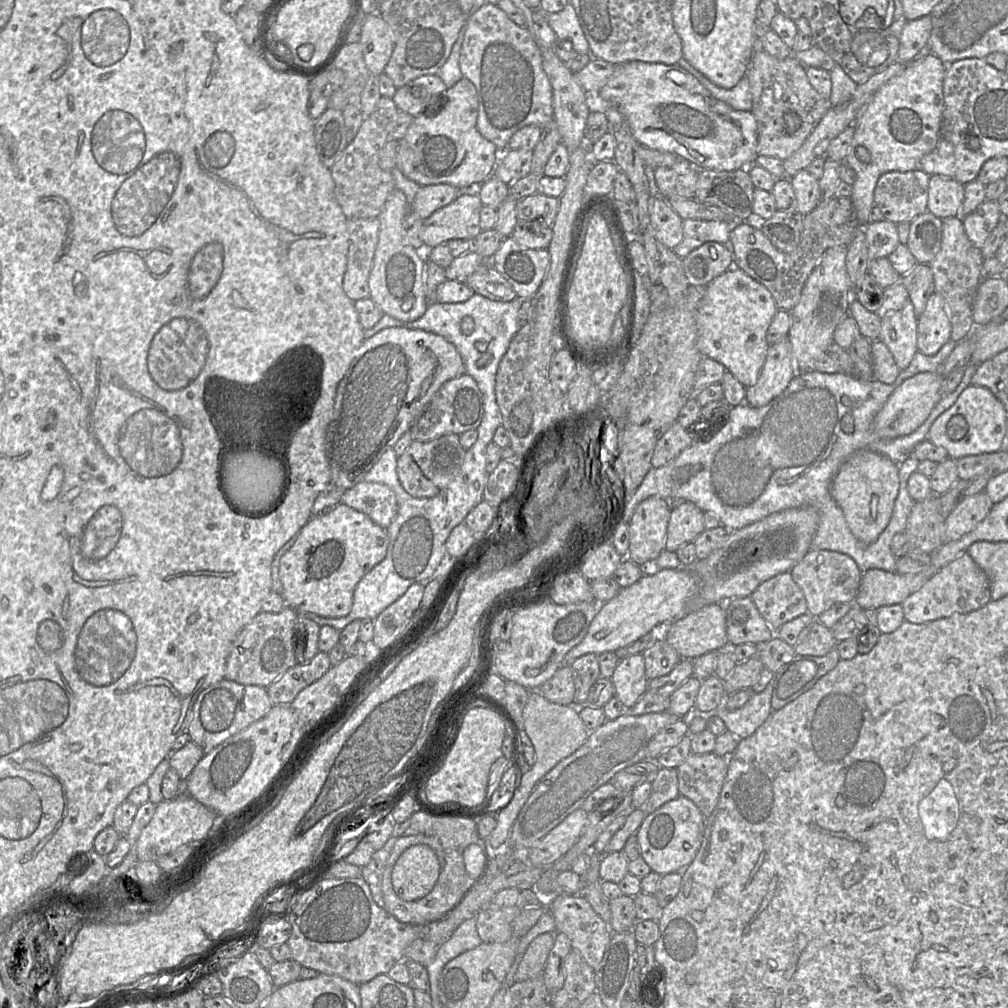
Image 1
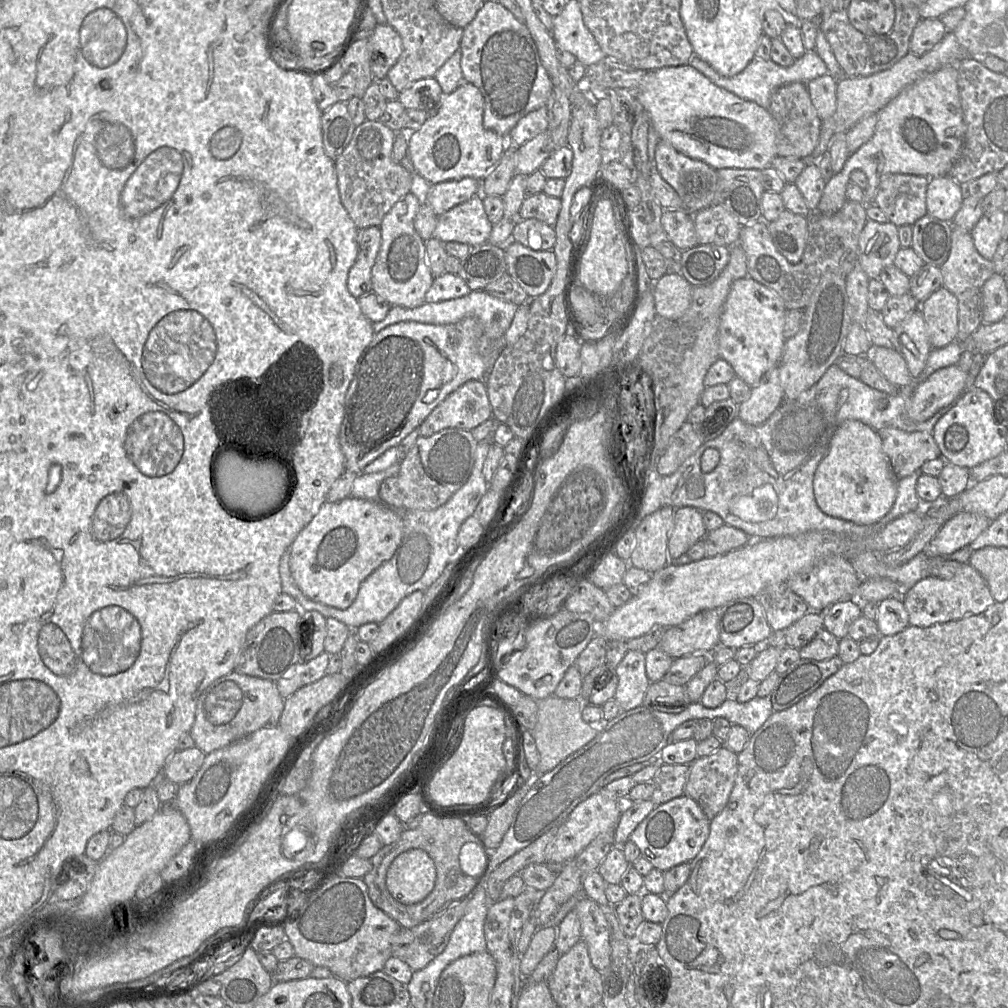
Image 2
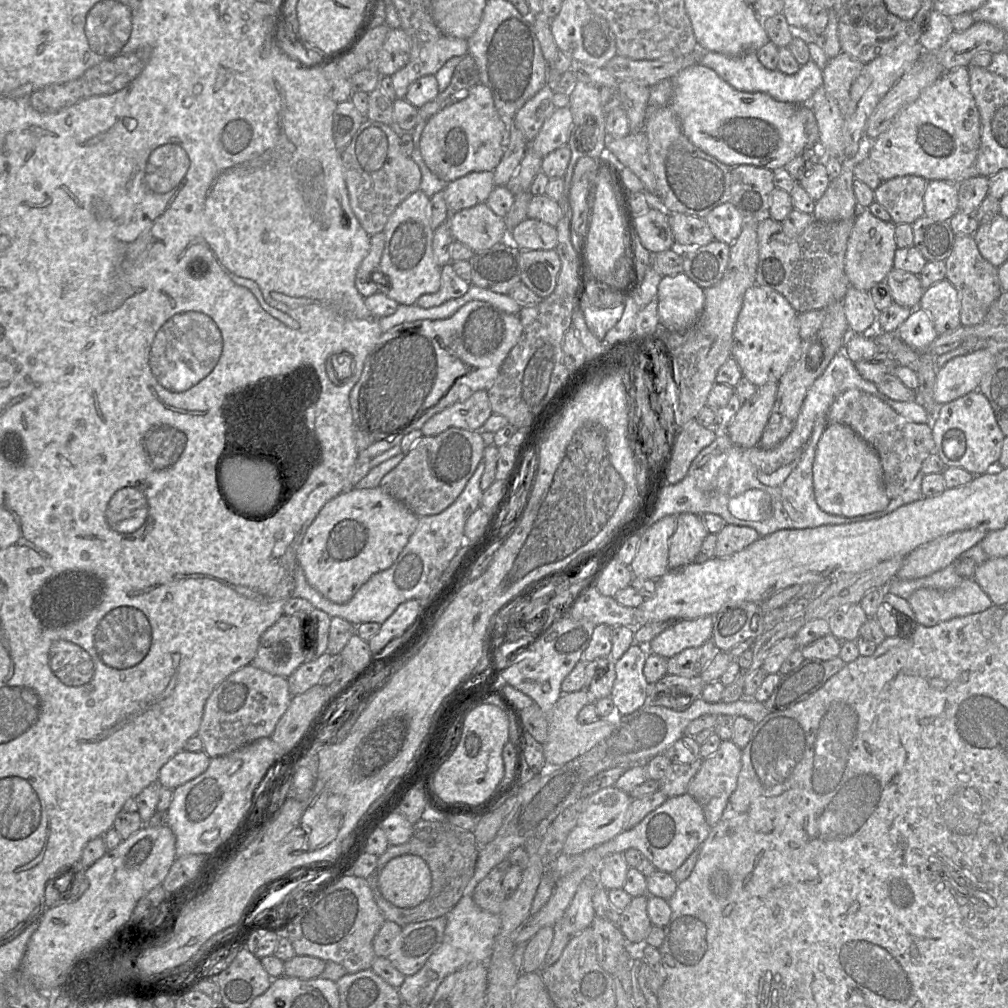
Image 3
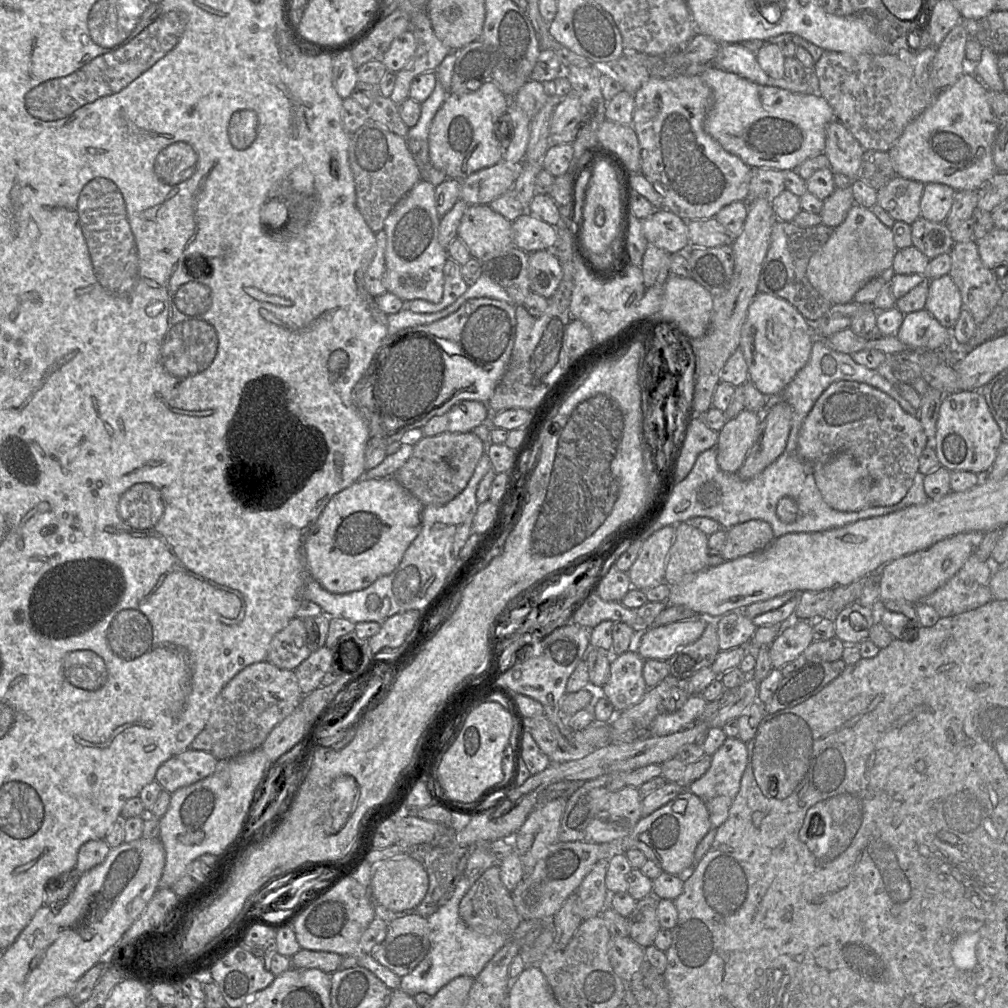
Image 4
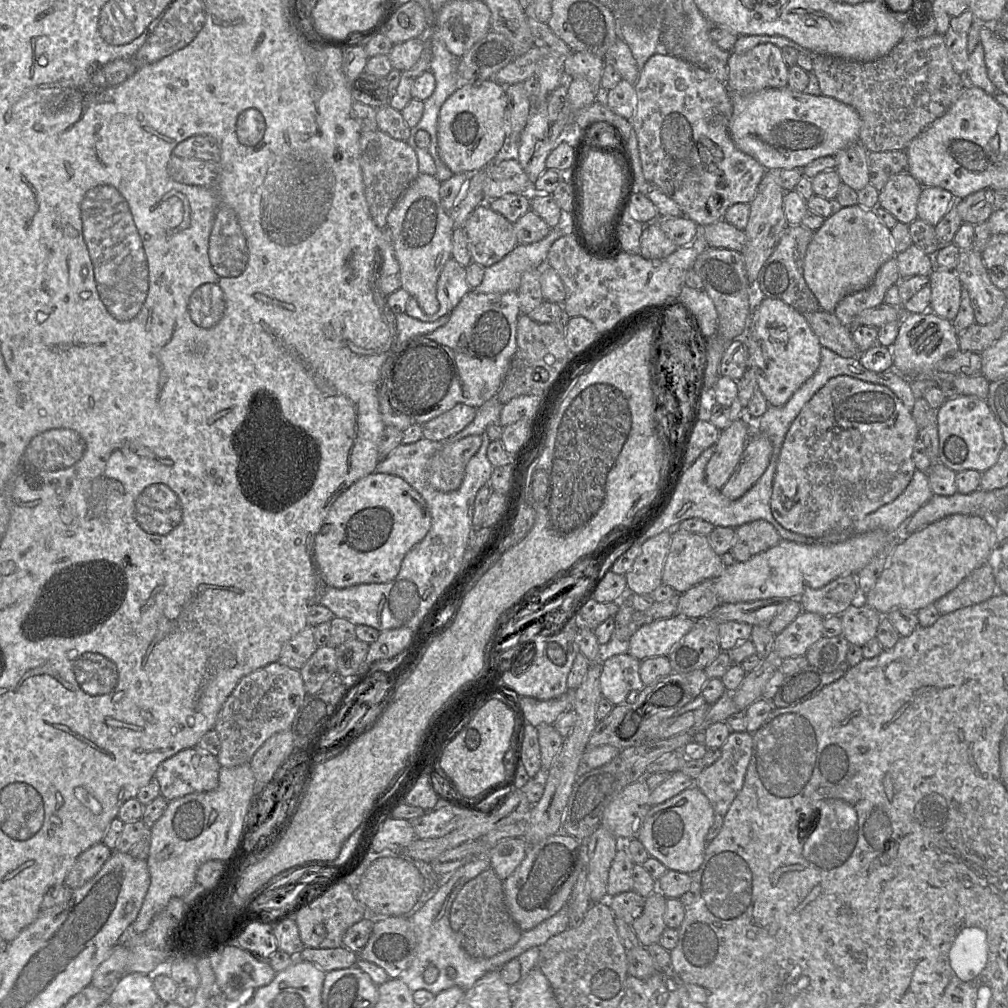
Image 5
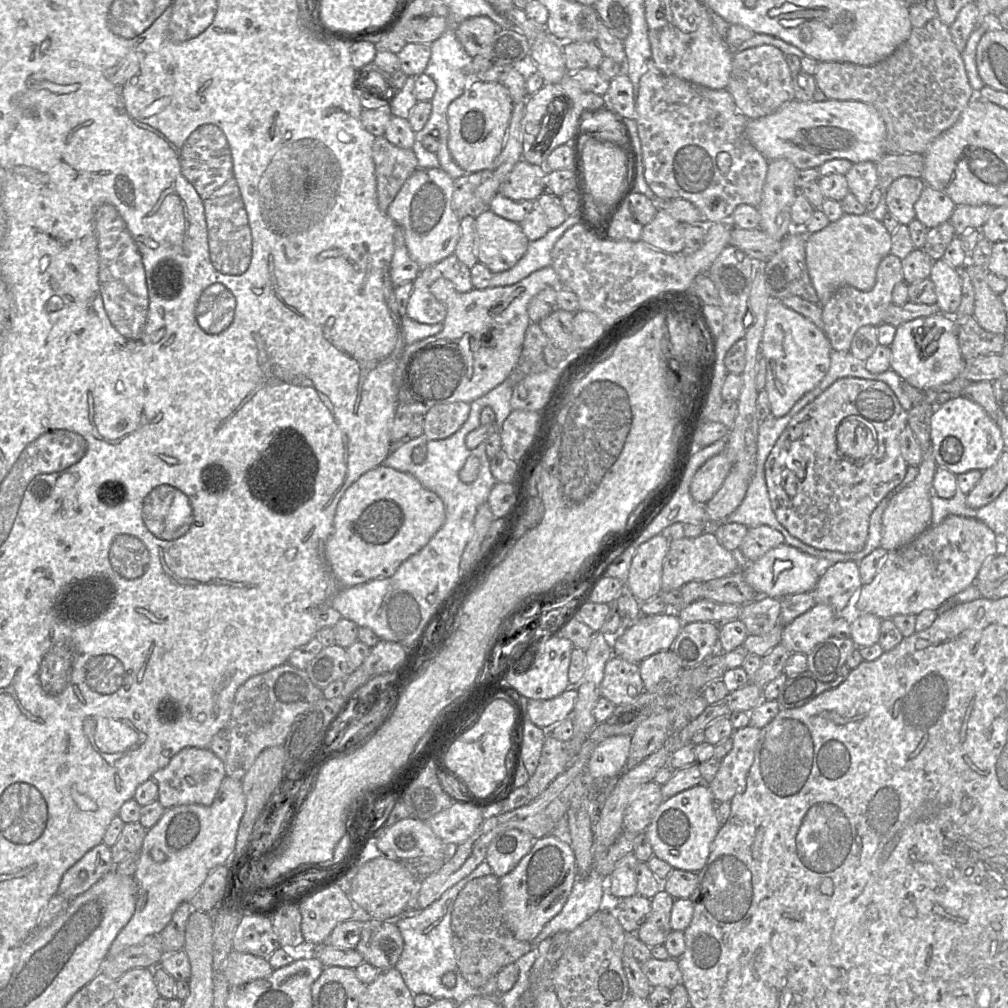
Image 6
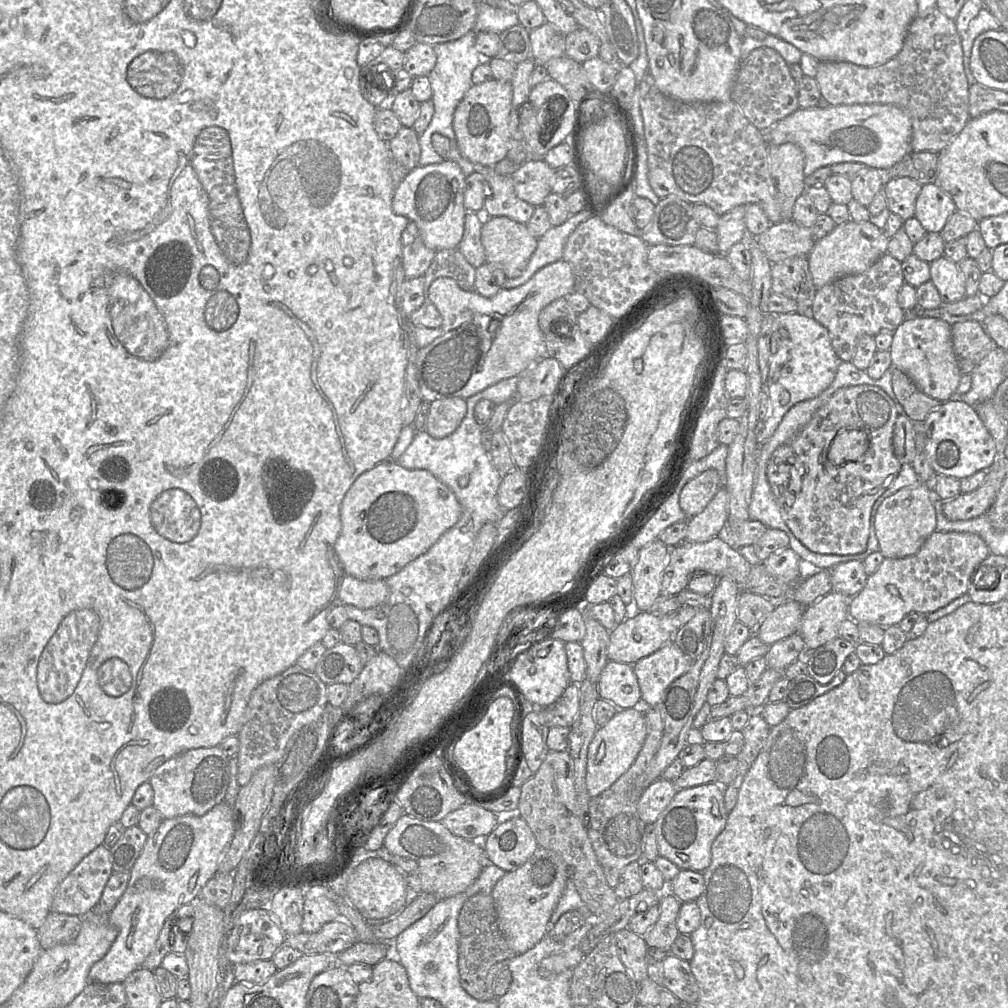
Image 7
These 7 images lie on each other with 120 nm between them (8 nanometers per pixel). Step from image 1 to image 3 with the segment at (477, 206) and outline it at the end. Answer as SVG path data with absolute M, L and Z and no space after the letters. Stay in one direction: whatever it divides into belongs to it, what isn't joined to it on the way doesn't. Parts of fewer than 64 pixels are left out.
M485 202L450 213L446 223L454 240L473 252L489 249L508 238L504 218L497 216Z

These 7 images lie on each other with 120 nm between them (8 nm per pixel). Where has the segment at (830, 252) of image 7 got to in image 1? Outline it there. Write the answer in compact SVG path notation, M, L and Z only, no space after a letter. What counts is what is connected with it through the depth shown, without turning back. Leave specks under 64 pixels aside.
M883 219L864 226L868 259L888 257L899 245L897 224Z

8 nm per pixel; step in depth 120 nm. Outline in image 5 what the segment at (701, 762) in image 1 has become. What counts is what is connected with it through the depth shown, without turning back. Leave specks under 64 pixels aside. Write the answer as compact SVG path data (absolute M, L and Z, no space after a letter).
M746 731L731 732L720 747L721 756L712 765L706 767L694 780L694 786L708 798L716 814L725 816L729 806L741 790L744 776L752 756L752 735Z

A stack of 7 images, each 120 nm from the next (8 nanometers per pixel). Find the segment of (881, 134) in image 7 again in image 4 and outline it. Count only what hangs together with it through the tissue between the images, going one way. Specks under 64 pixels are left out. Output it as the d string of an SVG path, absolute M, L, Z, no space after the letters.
M713 64L700 75L712 91L705 132L749 167L796 170L805 160L824 152L826 124L836 117L821 95L760 85Z

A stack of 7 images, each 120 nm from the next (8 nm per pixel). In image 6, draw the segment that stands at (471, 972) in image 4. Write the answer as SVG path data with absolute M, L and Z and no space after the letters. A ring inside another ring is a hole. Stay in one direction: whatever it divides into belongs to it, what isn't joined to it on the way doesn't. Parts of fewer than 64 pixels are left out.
M483 861L468 876L445 891L439 899L428 907L403 914L396 920L404 945L395 967L414 995L427 994L433 996L436 1000L450 999L457 1005L473 996L500 994L497 991L497 976L490 978L481 987L471 987L459 971L452 946L451 915L459 892L469 881L491 874L493 874L491 867L486 861ZM447 972L454 972L456 975L456 984L452 988L448 988L442 983L442 977Z

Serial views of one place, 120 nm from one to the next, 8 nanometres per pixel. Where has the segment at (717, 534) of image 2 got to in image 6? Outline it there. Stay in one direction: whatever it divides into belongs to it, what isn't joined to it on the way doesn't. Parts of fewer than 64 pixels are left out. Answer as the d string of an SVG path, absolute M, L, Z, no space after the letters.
M761 525L748 529L739 549L749 562L754 562L770 549L783 543L785 543L785 538L778 530Z

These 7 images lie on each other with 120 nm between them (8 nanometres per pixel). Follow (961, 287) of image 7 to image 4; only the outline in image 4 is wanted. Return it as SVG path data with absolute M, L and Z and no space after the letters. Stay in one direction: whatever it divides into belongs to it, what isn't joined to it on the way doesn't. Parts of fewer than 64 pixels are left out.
M949 274L930 280L925 309L942 326L952 329L962 310L962 297Z

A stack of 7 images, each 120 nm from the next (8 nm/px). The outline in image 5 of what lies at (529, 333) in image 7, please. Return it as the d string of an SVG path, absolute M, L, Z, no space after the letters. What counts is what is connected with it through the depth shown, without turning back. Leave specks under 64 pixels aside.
M470 289L458 305L450 313L449 321L444 325L434 330L433 332L421 335L415 335L404 343L398 343L391 355L386 359L380 370L379 379L379 411L385 426L393 426L404 432L411 425L423 425L426 422L440 416L441 414L451 410L456 404L463 403L468 406L479 408L493 396L501 388L506 374L509 370L510 363L517 349L517 321L521 314L519 307L518 294L515 291L505 293L478 293Z

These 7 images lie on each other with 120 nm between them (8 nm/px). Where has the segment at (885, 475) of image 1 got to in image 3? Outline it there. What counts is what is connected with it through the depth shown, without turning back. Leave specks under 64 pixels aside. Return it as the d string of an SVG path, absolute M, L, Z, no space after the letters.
M830 423L816 448L813 486L818 506L828 514L854 517L884 510L890 503L877 450L848 425Z

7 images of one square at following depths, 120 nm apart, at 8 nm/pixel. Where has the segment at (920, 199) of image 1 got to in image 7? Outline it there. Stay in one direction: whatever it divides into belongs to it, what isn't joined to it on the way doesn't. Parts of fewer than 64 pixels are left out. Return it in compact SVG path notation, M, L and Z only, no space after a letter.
M910 177L887 179L884 195L890 212L898 215L903 221L915 216L916 199L922 186Z

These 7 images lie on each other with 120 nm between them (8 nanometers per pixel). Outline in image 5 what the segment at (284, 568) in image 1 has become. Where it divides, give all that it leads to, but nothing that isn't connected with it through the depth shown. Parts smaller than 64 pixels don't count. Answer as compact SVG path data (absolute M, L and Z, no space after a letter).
M374 472L358 480L335 500L314 538L315 561L325 585L346 588L393 580L405 555L430 527L424 499L402 478Z

